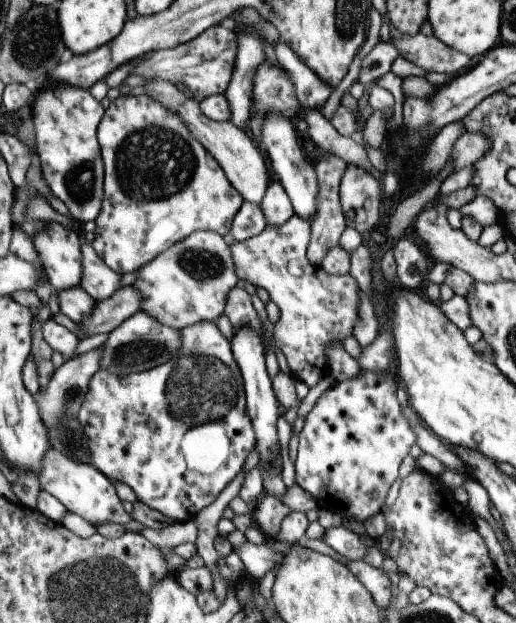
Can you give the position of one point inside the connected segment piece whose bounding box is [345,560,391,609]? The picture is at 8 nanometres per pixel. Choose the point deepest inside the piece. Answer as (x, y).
(375, 580)

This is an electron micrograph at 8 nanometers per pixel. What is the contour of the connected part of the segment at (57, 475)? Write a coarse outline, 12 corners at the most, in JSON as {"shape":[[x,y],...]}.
{"shape":[[50,446],[39,488],[92,525],[131,520],[93,464]]}

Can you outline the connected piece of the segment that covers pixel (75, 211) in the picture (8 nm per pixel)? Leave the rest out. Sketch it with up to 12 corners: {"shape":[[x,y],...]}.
{"shape":[[45,86],[30,119],[43,181],[79,223],[102,201],[88,89]]}

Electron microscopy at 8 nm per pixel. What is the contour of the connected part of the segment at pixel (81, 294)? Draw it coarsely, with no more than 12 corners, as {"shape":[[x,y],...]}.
{"shape":[[79,286],[52,292],[58,312],[75,324],[93,310]]}

